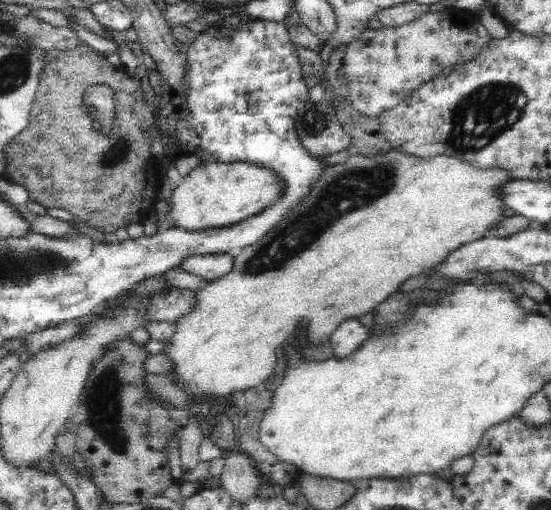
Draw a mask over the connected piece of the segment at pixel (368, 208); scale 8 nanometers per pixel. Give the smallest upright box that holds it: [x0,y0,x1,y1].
[164,149,516,402]

